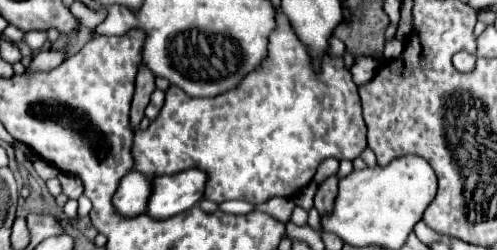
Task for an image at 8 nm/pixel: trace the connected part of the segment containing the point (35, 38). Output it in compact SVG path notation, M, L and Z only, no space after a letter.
M29 32L29 34L25 34L25 38L23 38L23 42L25 42L31 50L41 48L41 46L45 44L45 40L47 40L47 36L45 36L43 32Z

